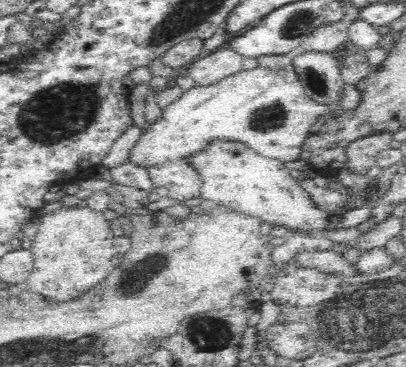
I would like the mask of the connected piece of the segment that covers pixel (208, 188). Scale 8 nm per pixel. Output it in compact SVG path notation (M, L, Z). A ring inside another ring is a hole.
M215 138L183 160L203 177L201 196L204 199L242 209L263 223L283 225L290 232L325 230L328 224L328 214L313 206L308 192L289 175L289 169L281 161L261 156L241 140Z

